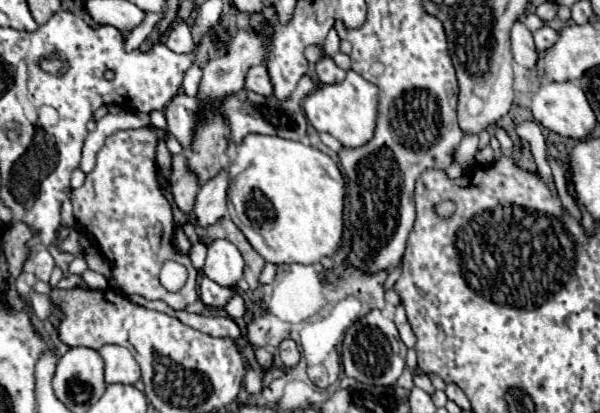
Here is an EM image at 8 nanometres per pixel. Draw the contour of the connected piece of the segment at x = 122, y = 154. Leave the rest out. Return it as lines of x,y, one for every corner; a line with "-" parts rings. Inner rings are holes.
141,127
117,131
107,137
103,149
97,153
95,169
85,177
79,189
73,189
69,199
73,205
79,231
89,235
99,253
111,263
111,275
115,285
125,295
141,295
145,299
163,299
173,309
185,309
195,303
197,271
191,265
189,255
183,255
173,245
173,211
157,183
155,151
157,143
167,139
167,131
159,127
-
165,261
177,261
187,267
189,279
179,293
169,293
159,283
159,271

